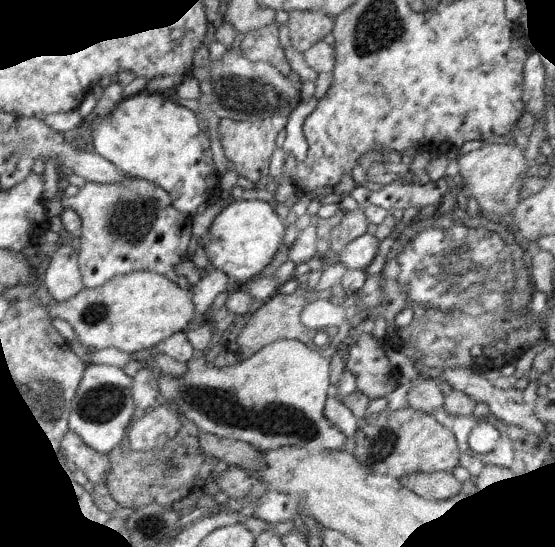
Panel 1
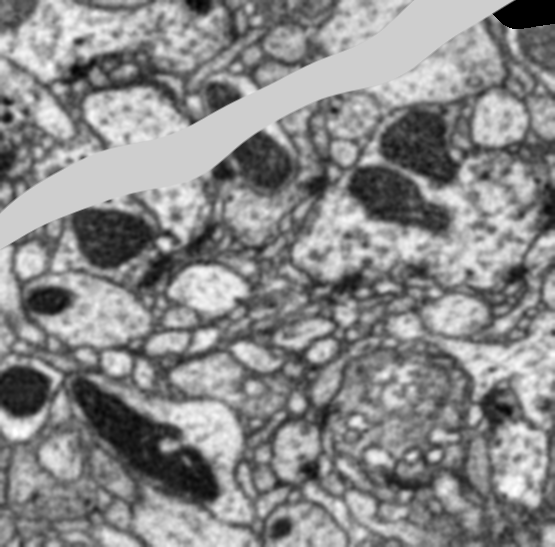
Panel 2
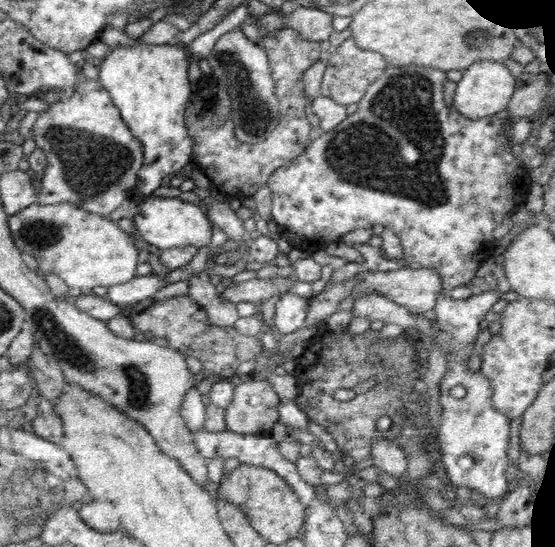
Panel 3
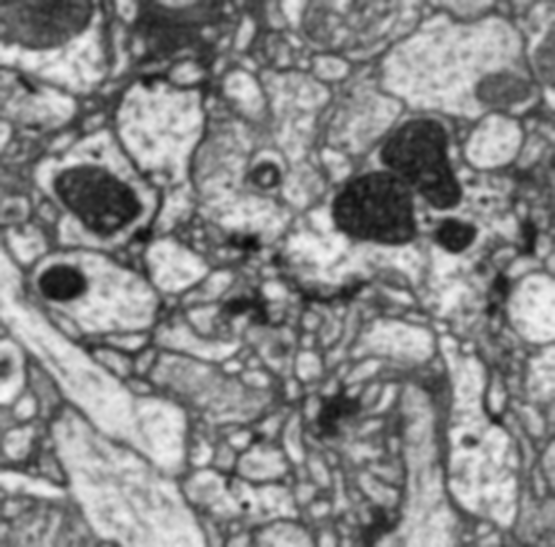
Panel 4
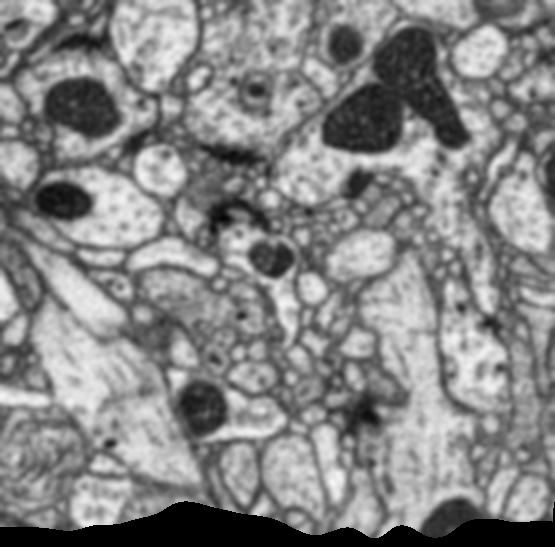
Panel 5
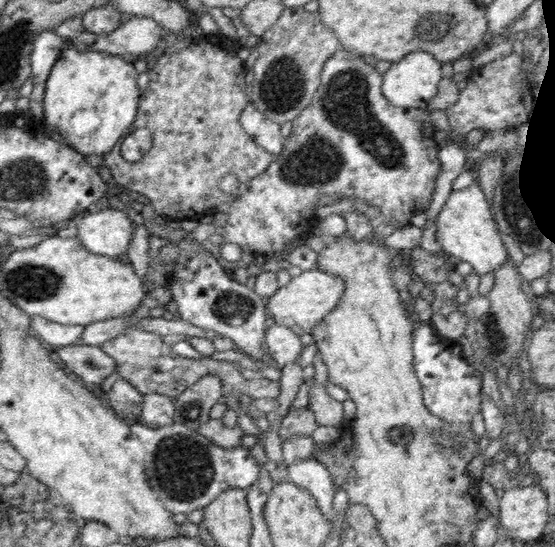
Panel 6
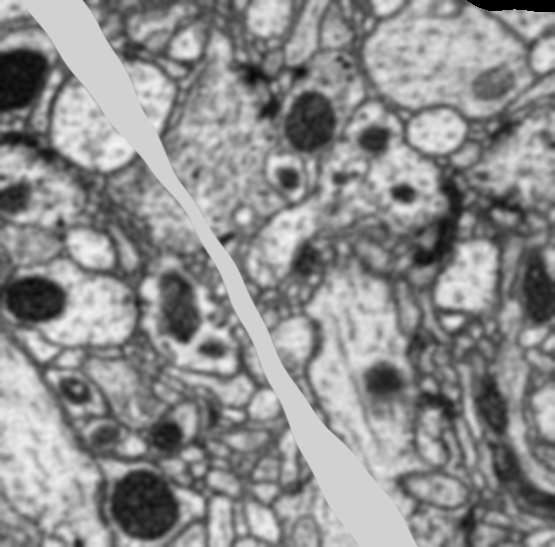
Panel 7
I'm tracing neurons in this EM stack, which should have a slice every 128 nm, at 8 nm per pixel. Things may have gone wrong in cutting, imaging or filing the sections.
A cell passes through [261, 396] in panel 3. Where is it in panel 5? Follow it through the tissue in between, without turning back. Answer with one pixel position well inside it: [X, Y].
[256, 378]

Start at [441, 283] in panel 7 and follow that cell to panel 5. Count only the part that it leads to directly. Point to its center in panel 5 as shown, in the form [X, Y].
[518, 208]

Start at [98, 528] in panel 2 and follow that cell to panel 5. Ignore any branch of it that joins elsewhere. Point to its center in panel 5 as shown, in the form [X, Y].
[3, 395]

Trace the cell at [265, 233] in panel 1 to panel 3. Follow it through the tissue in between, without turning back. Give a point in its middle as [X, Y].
[169, 223]

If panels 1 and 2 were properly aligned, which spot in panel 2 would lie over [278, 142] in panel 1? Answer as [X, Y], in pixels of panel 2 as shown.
[283, 218]

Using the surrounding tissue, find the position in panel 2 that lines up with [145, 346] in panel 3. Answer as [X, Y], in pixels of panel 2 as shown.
[181, 404]

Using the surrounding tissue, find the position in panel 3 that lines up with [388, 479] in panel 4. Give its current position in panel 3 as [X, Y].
[374, 429]

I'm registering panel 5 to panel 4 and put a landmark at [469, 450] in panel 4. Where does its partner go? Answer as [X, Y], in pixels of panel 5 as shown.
[467, 360]

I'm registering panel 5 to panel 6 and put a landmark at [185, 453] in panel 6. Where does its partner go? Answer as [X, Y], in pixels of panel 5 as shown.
[199, 391]

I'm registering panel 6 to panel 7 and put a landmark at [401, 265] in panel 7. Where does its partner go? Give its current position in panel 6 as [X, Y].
[388, 214]

